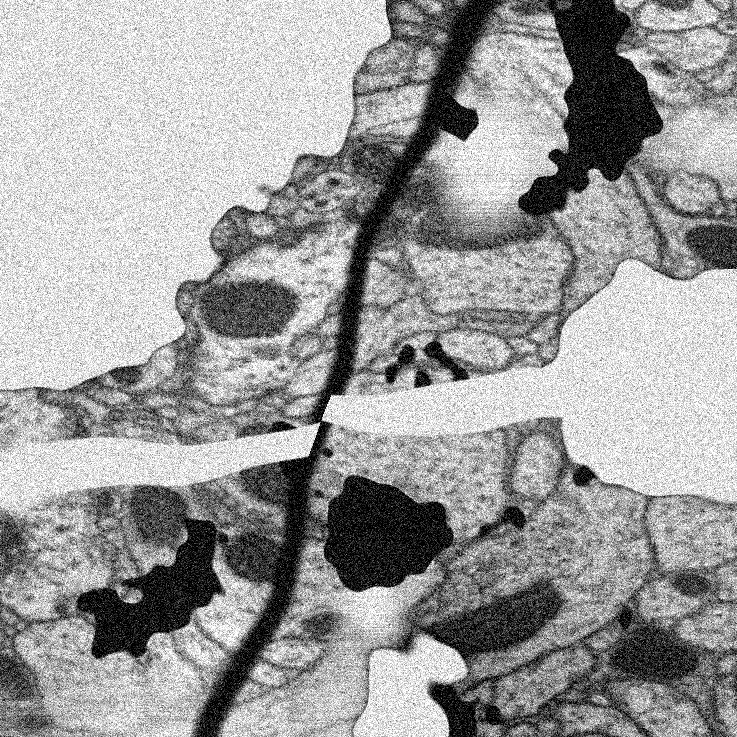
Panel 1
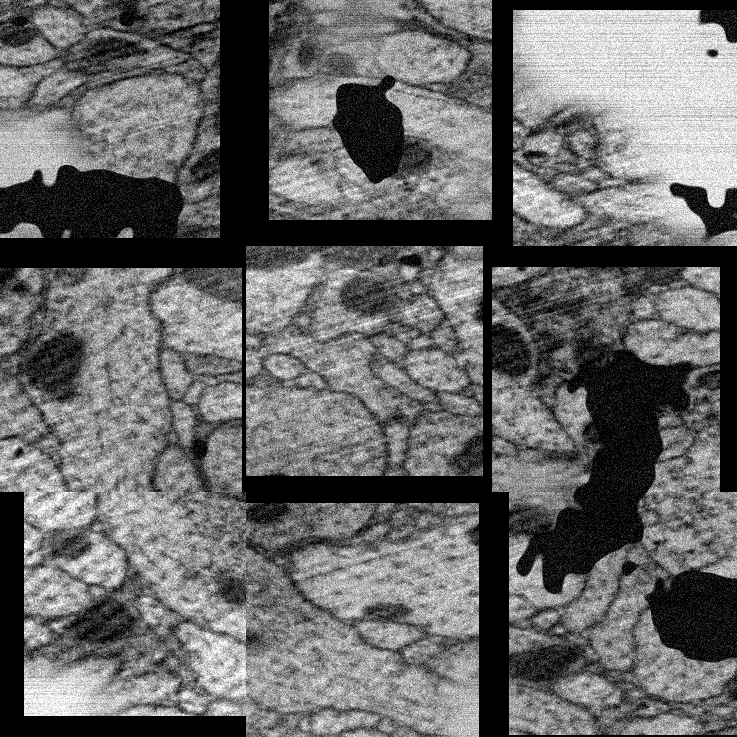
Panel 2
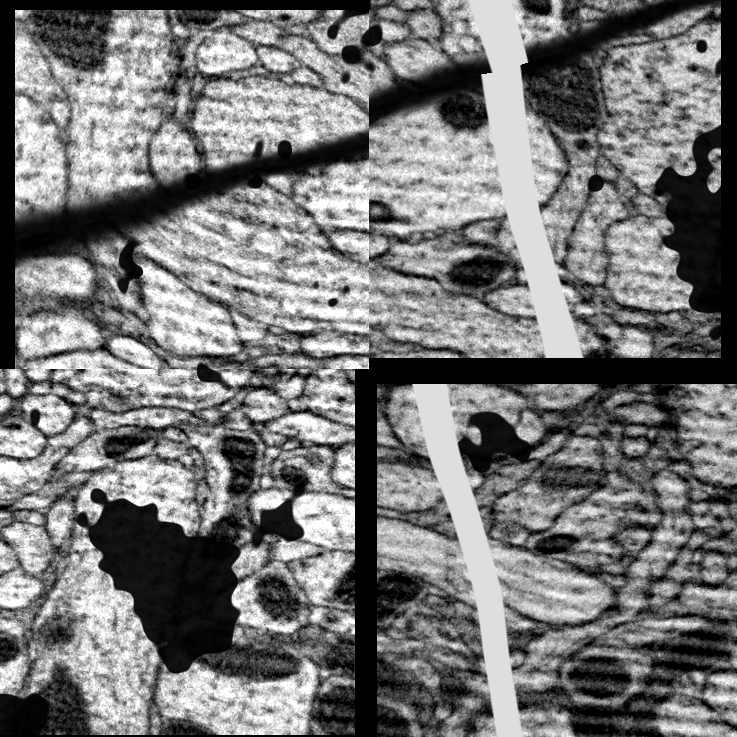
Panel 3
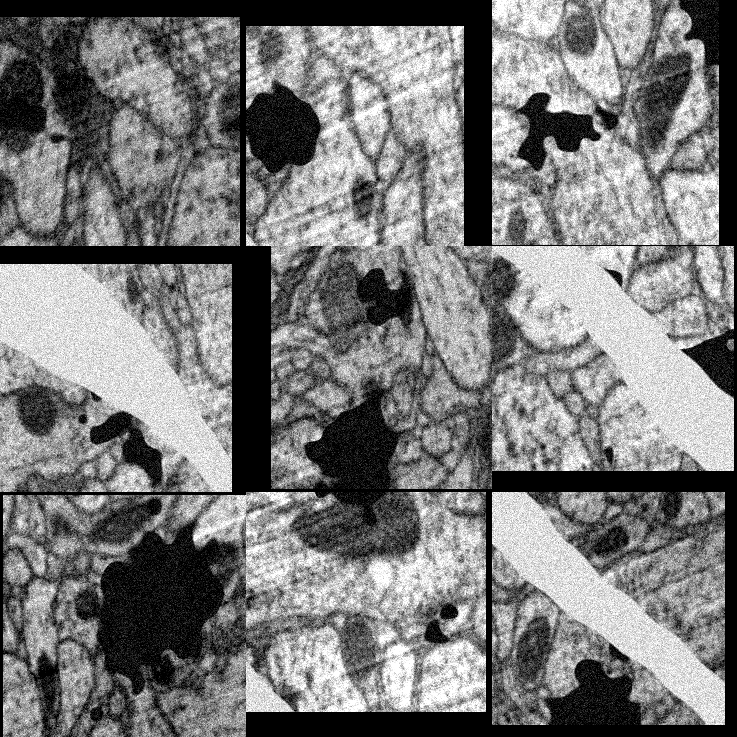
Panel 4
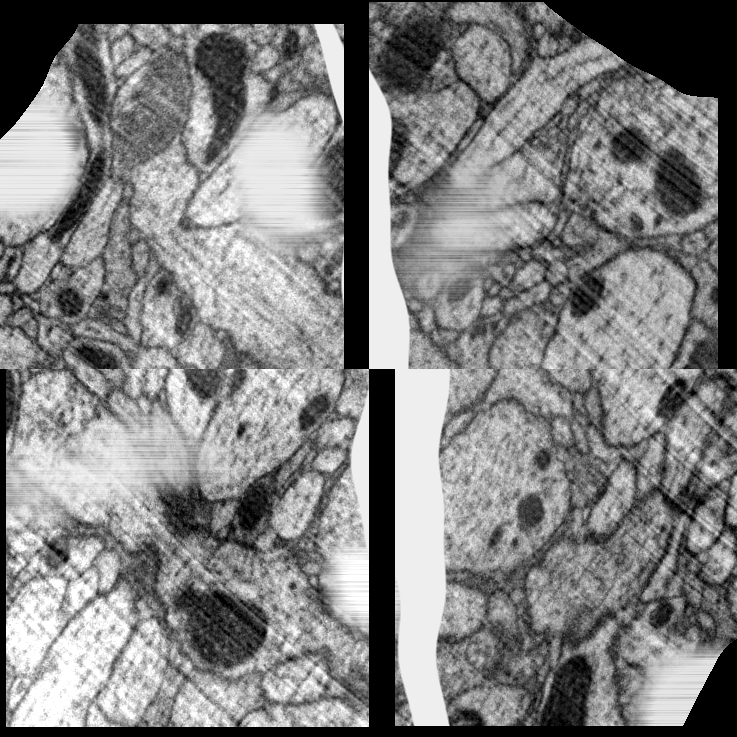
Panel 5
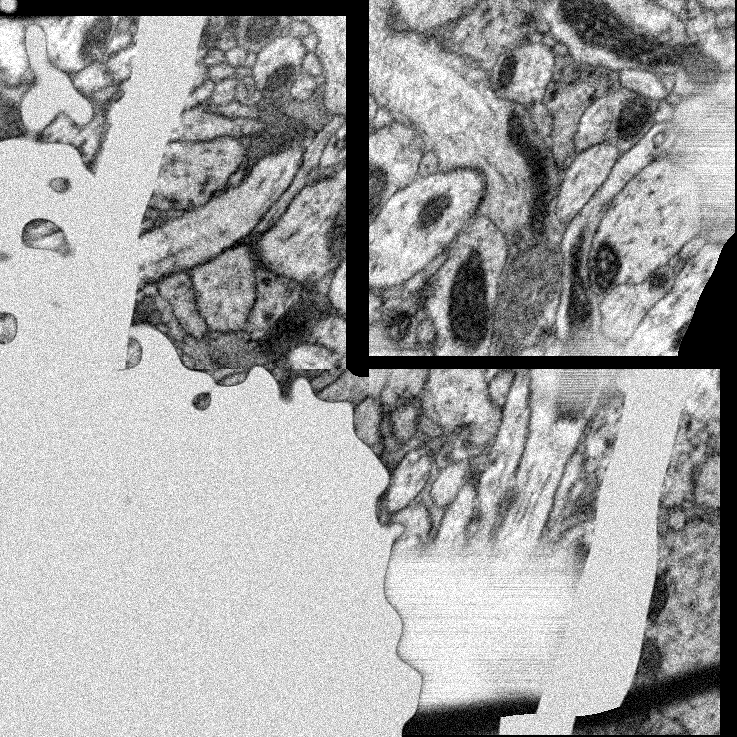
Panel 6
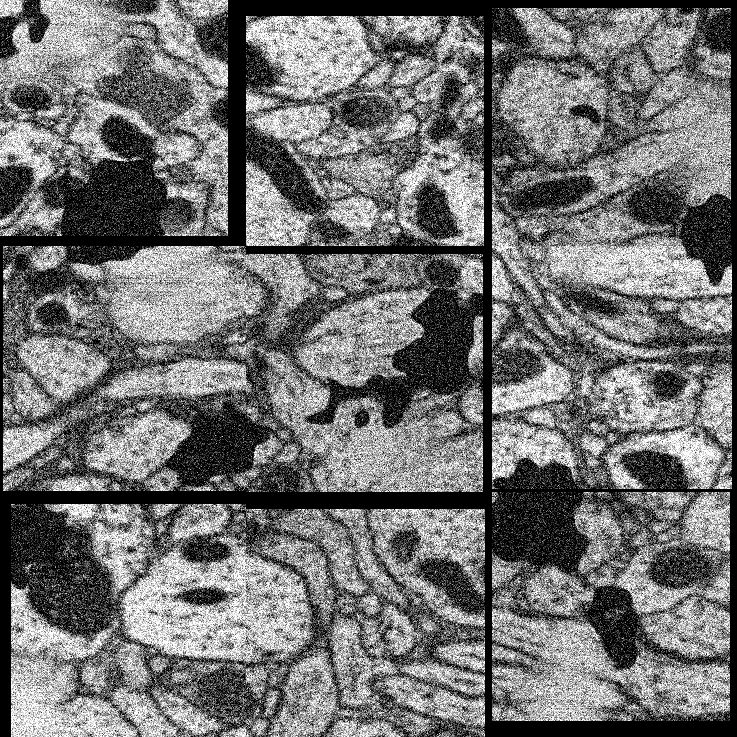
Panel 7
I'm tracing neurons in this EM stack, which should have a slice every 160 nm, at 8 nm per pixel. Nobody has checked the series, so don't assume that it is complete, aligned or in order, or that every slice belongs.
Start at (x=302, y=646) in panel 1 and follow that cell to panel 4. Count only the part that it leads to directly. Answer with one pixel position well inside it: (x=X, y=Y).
(x=369, y=109)

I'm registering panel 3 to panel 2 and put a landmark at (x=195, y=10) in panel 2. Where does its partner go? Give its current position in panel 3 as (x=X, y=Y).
(x=184, y=396)

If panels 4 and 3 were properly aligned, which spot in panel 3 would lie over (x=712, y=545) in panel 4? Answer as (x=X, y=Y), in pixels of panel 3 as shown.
(x=73, y=587)

